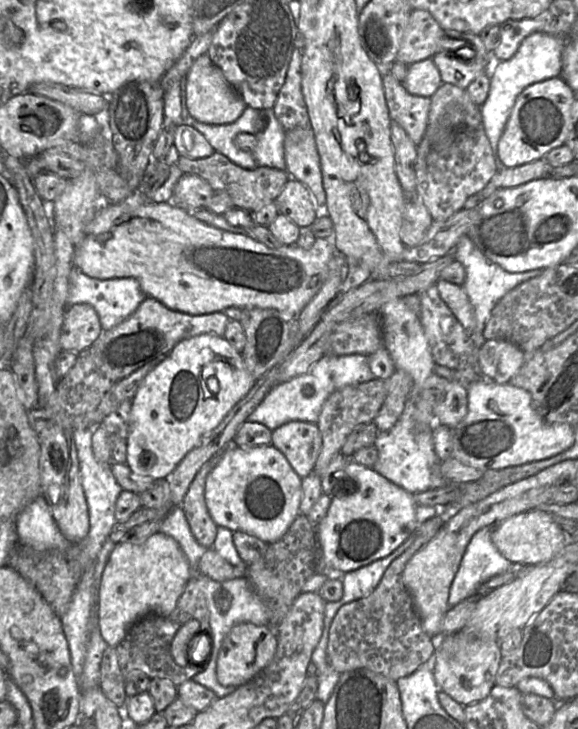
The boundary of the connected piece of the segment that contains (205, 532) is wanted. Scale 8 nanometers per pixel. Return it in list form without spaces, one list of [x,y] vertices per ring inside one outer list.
[[[233,443],[223,448],[201,467],[182,502],[182,508],[193,536],[200,545],[208,549],[213,548],[218,526],[210,516],[205,502],[206,479],[221,459],[223,452],[232,445]]]

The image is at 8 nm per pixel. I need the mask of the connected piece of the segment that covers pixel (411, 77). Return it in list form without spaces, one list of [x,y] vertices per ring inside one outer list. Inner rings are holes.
[[[432,58],[408,65],[403,85],[412,95],[431,98],[438,90],[442,80]]]

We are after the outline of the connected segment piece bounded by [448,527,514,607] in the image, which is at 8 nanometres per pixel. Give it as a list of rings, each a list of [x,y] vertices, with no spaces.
[[[490,528],[478,530],[470,539],[450,587],[449,607],[474,597],[481,584],[504,573],[514,564],[492,543]]]

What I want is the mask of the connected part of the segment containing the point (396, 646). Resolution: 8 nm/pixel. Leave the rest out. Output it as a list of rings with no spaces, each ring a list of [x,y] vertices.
[[[411,545],[389,565],[370,595],[346,603],[337,611],[327,645],[328,662],[337,672],[367,668],[397,682],[433,657],[436,643],[423,630],[403,581],[406,563],[423,547]]]

